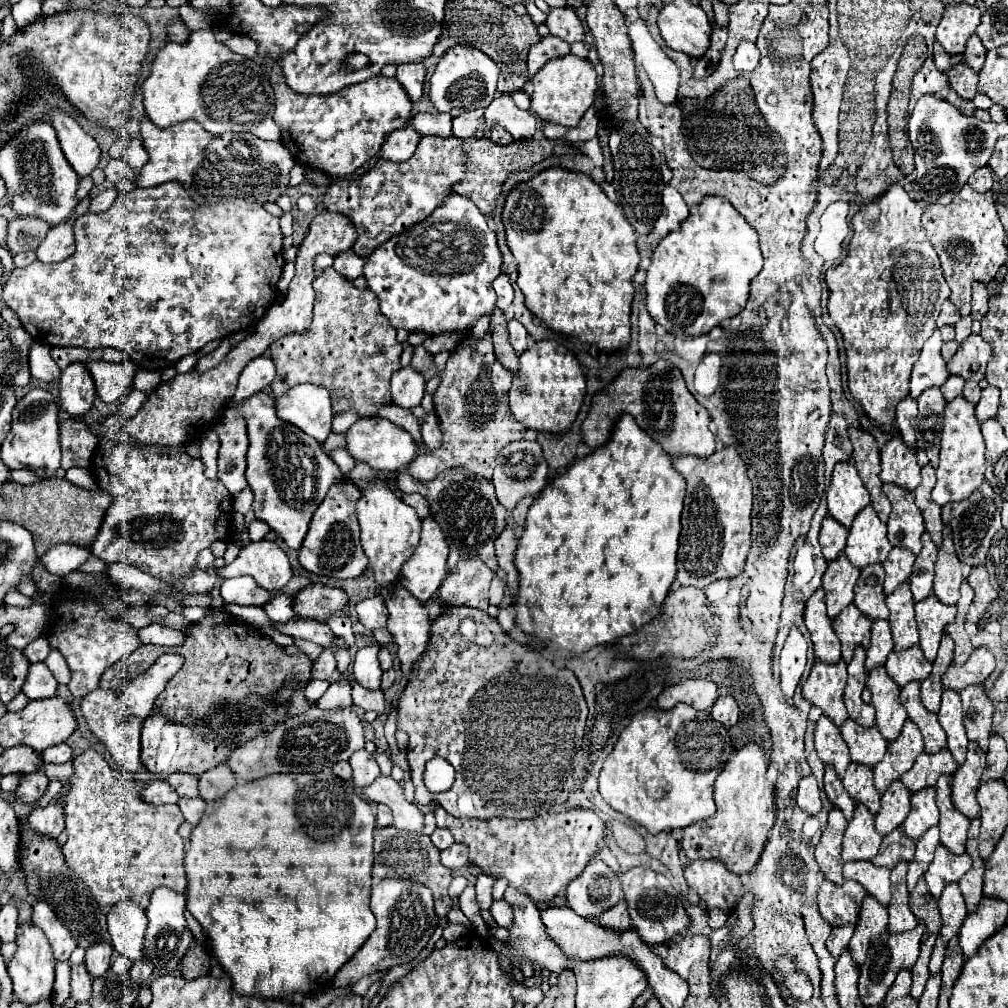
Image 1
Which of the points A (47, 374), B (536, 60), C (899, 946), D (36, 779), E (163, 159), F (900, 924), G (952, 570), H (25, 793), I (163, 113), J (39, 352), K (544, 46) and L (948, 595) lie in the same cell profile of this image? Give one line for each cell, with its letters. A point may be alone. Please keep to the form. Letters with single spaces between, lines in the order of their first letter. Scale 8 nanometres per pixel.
A J
B K
C
D H
E
F
G L
I

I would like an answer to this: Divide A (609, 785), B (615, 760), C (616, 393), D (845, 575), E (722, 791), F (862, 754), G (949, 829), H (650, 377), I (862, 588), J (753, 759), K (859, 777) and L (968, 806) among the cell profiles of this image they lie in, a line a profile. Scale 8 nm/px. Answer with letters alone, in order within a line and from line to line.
A B
C H
D
E J
F
G
I
K
L

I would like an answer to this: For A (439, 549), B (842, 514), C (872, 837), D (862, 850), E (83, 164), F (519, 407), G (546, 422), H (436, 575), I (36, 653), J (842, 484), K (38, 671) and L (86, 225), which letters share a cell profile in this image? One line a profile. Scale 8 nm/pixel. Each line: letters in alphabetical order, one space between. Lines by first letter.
A H
B J
C D
E
F G
I
K
L

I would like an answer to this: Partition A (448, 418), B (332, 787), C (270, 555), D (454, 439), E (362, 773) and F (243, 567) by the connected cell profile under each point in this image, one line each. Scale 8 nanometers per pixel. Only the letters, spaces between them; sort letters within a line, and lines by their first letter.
A D
B
C F
E

